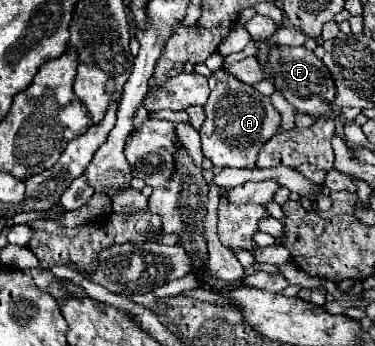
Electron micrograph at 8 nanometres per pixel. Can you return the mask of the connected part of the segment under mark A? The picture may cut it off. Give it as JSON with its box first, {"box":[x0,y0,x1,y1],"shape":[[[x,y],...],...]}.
{"box":[199,68,281,168],"shape":[[[221,68],[211,74],[209,88],[211,88],[211,94],[205,104],[207,120],[203,122],[203,126],[199,130],[201,142],[203,142],[203,156],[207,156],[215,166],[221,166],[221,168],[257,168],[255,158],[257,158],[259,150],[263,148],[263,142],[267,142],[267,138],[271,138],[279,132],[281,114],[273,108],[269,96],[259,94],[253,86],[237,82],[237,78],[231,78],[231,74],[227,74]]]}

